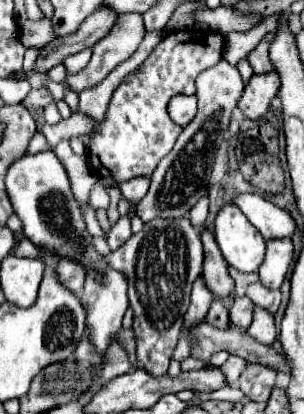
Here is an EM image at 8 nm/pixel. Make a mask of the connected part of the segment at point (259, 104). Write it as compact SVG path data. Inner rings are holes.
M278 72L254 74L244 88L238 108L244 112L246 118L260 120L268 112L272 98L278 94L278 88L280 88Z

